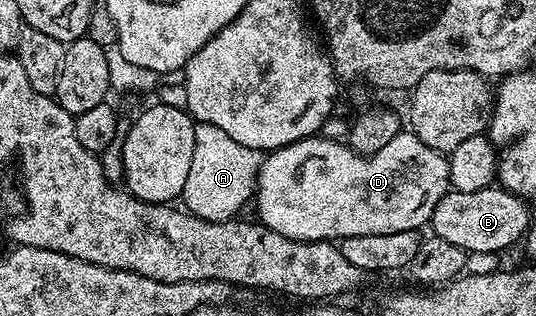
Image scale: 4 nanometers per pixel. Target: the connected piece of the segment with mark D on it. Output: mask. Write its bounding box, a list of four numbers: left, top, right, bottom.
[254,131,451,243]

